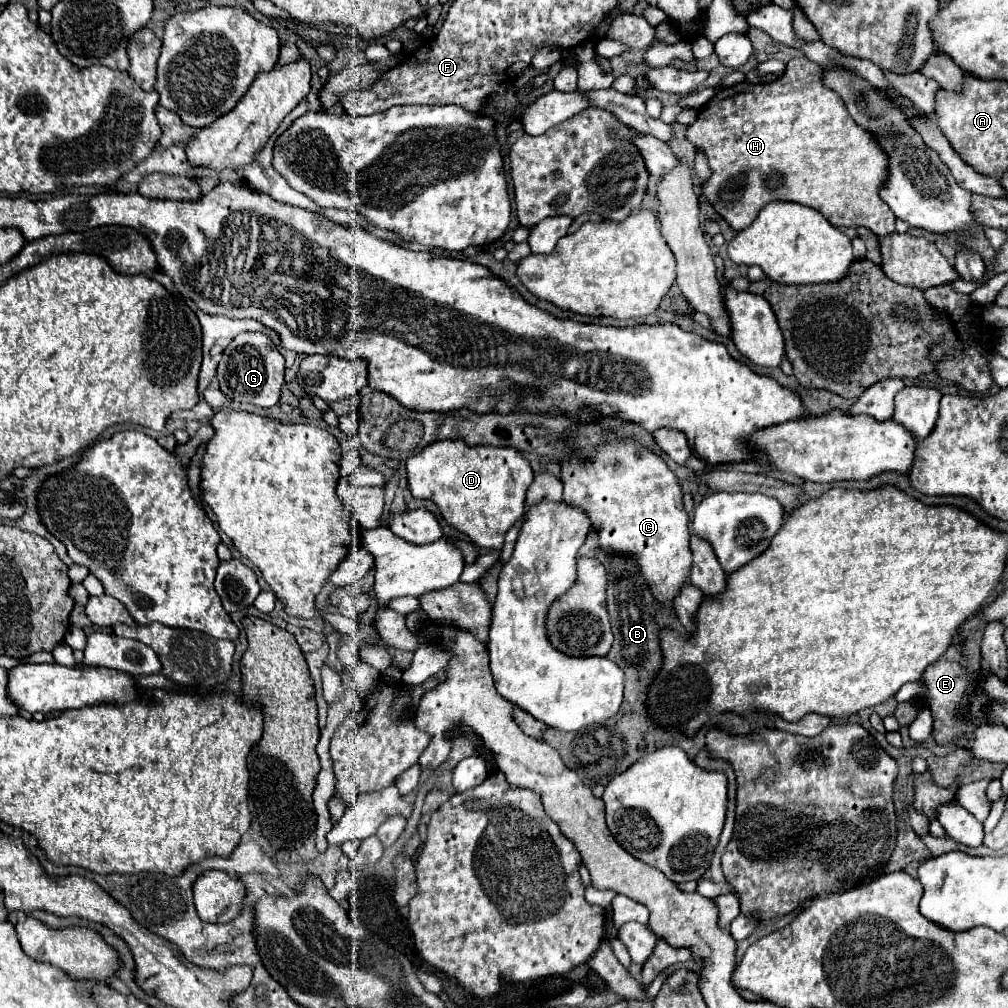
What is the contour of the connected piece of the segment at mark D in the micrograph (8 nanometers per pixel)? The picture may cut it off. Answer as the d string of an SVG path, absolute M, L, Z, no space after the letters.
M436 441L410 457L406 469L412 497L432 499L452 527L486 549L502 549L506 531L524 517L526 489L534 479L532 467L520 451L512 447L466 445L464 441Z

